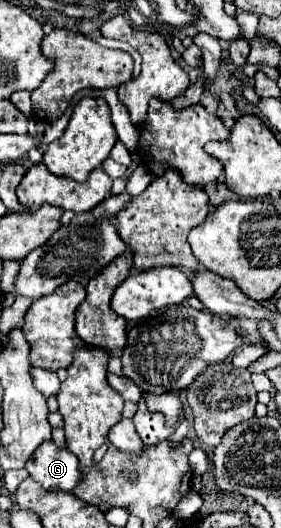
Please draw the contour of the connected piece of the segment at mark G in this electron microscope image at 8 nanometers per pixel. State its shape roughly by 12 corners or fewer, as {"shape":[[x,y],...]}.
{"shape":[[52,440],[26,470],[46,490],[72,492],[78,458]]}

